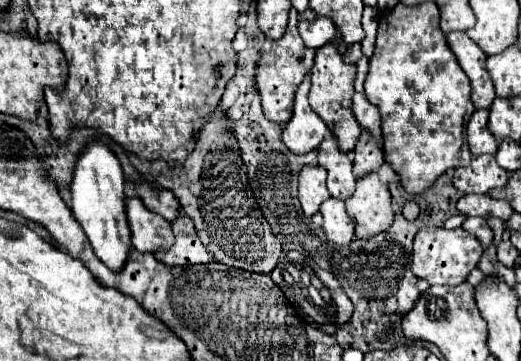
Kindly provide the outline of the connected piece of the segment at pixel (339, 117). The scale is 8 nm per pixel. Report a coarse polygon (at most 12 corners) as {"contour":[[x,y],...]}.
{"contour":[[339,41],[317,49],[309,103],[329,127],[361,127],[351,113],[355,63]]}

